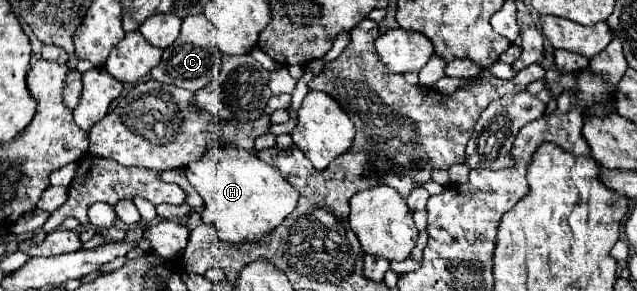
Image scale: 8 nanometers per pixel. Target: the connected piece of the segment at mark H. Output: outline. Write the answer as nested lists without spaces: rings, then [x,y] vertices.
[[[212,146],[200,162],[192,162],[186,166],[186,176],[194,190],[204,198],[202,222],[214,226],[224,242],[258,242],[260,238],[272,234],[272,230],[296,208],[298,202],[298,192],[280,176],[274,166],[268,166],[256,154],[236,150],[234,146]]]

